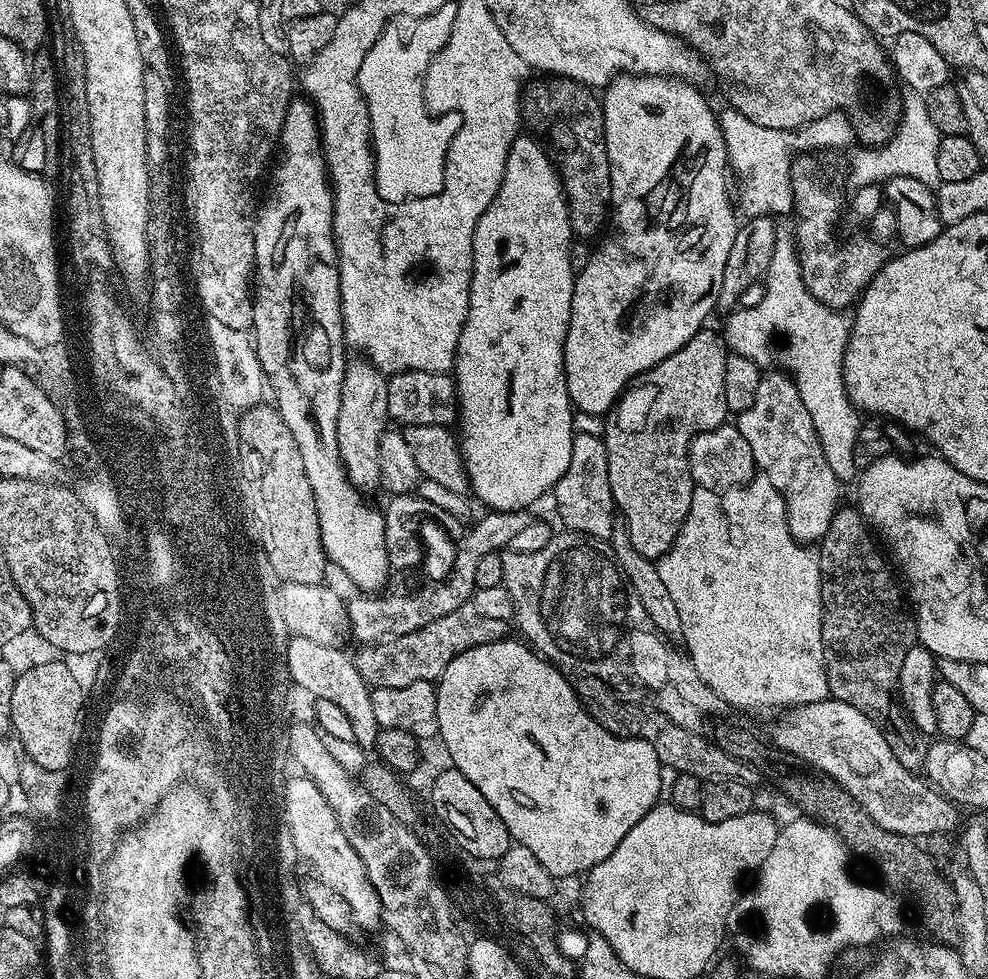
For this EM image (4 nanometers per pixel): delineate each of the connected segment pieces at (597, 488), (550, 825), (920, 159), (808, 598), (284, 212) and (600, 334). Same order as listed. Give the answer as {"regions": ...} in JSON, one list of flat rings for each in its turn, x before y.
{"regions":[[[577,431,572,437,570,466,556,484,556,512,565,529,578,532,593,542,608,542,614,527,614,505,610,490,610,474,606,462,606,446,599,435]],[[505,638,489,644,474,646,462,654,458,654,452,659,450,666,446,666,446,670,436,684,438,740,444,743,444,748,448,751,449,758,452,759,449,760,451,767,466,774,466,778,470,778,470,782,474,782,474,786,478,786,478,790,482,790,486,802,490,802,490,806,494,806,498,818,502,818,513,841,517,845,521,844,527,855,538,858,538,862,542,862,542,866,546,866,546,870,550,870,550,874,557,878,576,876,579,872,580,875,586,874,594,866,598,866,598,862,610,858,610,854,614,854,614,846,618,846,618,842,622,842,622,838,626,838,626,834,630,834,630,830,634,830,634,826,641,818,651,808,656,807,661,799,660,772,662,773,662,765,654,746,650,746,650,742,629,740,626,736,610,734,584,709,584,703,576,697,573,681,561,669,545,660,527,643,521,642,519,639,516,639,517,641,512,639]],[[907,91,902,99,902,115,898,127,888,141,881,146,868,146,863,149,864,164,854,164,850,168,851,187,855,189,866,185,882,184,890,177,904,176,916,178,924,185,934,188,941,183,938,174,938,142,940,132,930,121,924,96,914,91]],[[754,478,749,484,743,484,740,488,725,488,723,491,713,490,711,488,696,488,692,493,692,501,690,502,690,510,686,514,684,524,680,528,678,538,670,546,667,554,655,561,658,574,662,574,662,583,666,586,670,598,674,602,674,607,678,610,678,619,682,622,682,630,680,636,684,640,683,647,686,649,687,659,692,661,694,670,698,670,698,674,702,678,702,682,706,682,706,686,710,686,710,690,714,690,720,694,720,699,725,705,733,704,736,708,780,708,779,710,787,710,789,708,797,708,800,704,809,704,810,702,818,702,819,700,829,699,828,679,826,678,826,670,824,669,824,651,822,650,822,602,820,601,820,562,817,553,811,547,805,546,800,541,795,540,790,534,790,526,788,525,788,515,786,514,786,506,782,494,778,494,778,490,774,490,774,486,763,478]],[[293,98,288,103,284,125,280,131,278,141,278,156,280,152,280,161,276,164,276,169,272,172,272,185,268,188,268,197,264,200,264,205,259,205,256,212,256,229,254,230,254,254,256,255,256,271,254,273,254,295,252,305,254,306,254,322,250,331,256,338,257,358,261,362,261,368,264,371,264,378,267,387,272,388,271,399,274,406,280,411,282,422,290,426,290,434,294,434,294,442,298,442,300,453,302,454,302,463,306,466,306,478,310,478,310,490,314,490,314,498,318,506,318,522,322,530,322,546,324,554,333,565,337,564,342,571,348,575,350,583,361,593,370,594,377,588,376,584,384,584,390,577,388,566,388,555,386,554,386,538,384,537,384,513,379,507,371,508,363,500,361,493,357,491,355,485,348,479,344,470,344,463,340,461,340,451,336,441,336,415,340,405,340,387,344,381,344,369,346,359,344,360,344,320,340,316,340,269,332,261,336,260,336,242,332,239,332,185,327,167,324,163,324,149,320,143,320,121,316,114,316,105,307,98]],[[621,74,621,75,618,75,618,76,616,76,616,77,615,77,615,78,614,78,614,79,612,79,612,80,611,80,611,82,609,82,609,83,608,83,608,87,607,87,607,88,605,88,605,89,603,89,603,92,602,92,602,111,603,111,603,113,604,113,604,141,605,141,605,142,606,142,606,154,607,154,607,155,608,155,608,161,609,161,609,162,610,162,610,194,611,194,611,195,612,195,612,199,611,199,611,201,610,201,610,228,611,228,611,224,612,224,612,233,610,233,610,234,609,234,609,236,608,236,608,237,606,237,606,236,607,236,607,235,605,235,605,236,604,236,604,237,603,237,603,239,601,239,601,240,600,240,600,241,599,241,599,243,600,243,600,242,601,242,601,244,600,244,600,249,599,249,599,248,598,248,598,247,597,247,597,248,596,248,596,249,595,249,595,251,593,251,593,254,592,254,592,257,591,257,591,258,590,258,590,262,586,262,586,266,585,266,585,267,584,267,584,268,583,268,583,270,582,270,582,271,580,271,580,272,578,272,578,273,575,273,575,276,574,276,574,283,573,283,573,285,572,285,572,317,571,317,571,318,570,318,570,326,569,326,569,327,568,327,568,333,567,333,567,334,566,334,566,342,565,342,565,343,564,343,564,374,565,374,565,376,566,376,566,390,567,390,567,391,568,391,568,397,569,397,569,398,570,398,570,399,571,399,571,400,572,400,572,406,573,406,573,409,575,409,575,411,576,411,576,412,577,412,577,413,580,413,580,412,585,412,585,414,586,414,586,415,588,415,588,416,600,416,600,415,601,415,601,416,600,416,600,417,603,417,603,416,604,416,604,415,605,415,605,413,607,413,607,412,608,412,608,411,609,411,609,409,611,409,611,408,612,408,612,407,613,407,613,405,615,405,615,403,616,403,616,401,617,401,617,400,619,400,619,398,620,398,620,394,621,394,621,392,623,392,623,391,624,391,624,389,625,389,625,388,627,388,627,387,628,387,628,385,629,385,629,384,631,384,631,383,632,383,632,381,633,381,633,380,635,380,635,379,636,379,636,377,637,377,637,376,641,376,641,375,642,375,642,373,644,373,644,372,645,372,645,371,646,371,646,370,650,370,650,369,651,369,651,368,653,368,653,367,654,367,654,366,655,366,655,365,656,365,656,364,657,364,657,363,658,363,658,362,662,362,662,361,663,361,663,360,665,360,665,359,666,359,666,358,670,358,670,354,674,354,674,353,675,353,675,352,676,352,676,351,677,351,677,350,679,350,679,348,681,348,681,347,682,347,682,346,686,346,686,342,690,342,690,338,694,338,694,334,695,334,695,333,696,333,696,332,699,332,699,331,700,331,700,329,701,329,701,327,702,327,702,325,703,325,703,324,704,324,704,323,705,323,705,321,707,321,707,320,704,320,704,319,706,319,706,318,707,318,707,316,708,316,708,315,710,315,710,314,711,314,711,312,714,312,714,309,715,309,715,308,716,308,716,296,717,296,717,294,718,294,718,293,719,293,719,292,720,292,720,287,721,287,721,286,722,286,722,270,726,270,726,258,730,258,730,246,734,246,734,238,735,238,735,237,736,237,736,230,737,230,737,227,738,227,738,219,737,219,737,220,736,220,736,216,737,216,737,213,736,213,736,212,735,212,735,211,734,211,734,208,733,208,733,212,734,212,734,213,732,213,732,208,731,208,731,206,730,206,730,205,728,205,728,196,727,196,727,194,726,194,726,193,724,193,724,172,725,172,725,176,726,176,726,167,727,167,727,160,728,160,728,146,727,146,727,144,725,144,725,143,724,143,724,134,723,134,723,132,721,132,721,130,720,130,720,121,719,121,719,119,718,119,718,116,717,116,717,113,716,113,716,112,715,112,715,111,714,111,714,112,713,112,713,113,712,113,712,108,711,108,711,106,710,106,710,105,708,105,708,100,707,100,707,98,706,98,706,97,704,97,704,96,703,96,703,94,702,94,702,93,700,93,700,92,703,92,703,91,701,91,701,89,700,89,700,88,699,88,699,87,697,87,697,85,695,85,695,84,690,84,690,83,688,83,688,81,686,81,686,80,678,80,678,79,675,79,675,78,673,78,673,77,671,77,671,76,633,76,633,75,631,75,631,74]]]}

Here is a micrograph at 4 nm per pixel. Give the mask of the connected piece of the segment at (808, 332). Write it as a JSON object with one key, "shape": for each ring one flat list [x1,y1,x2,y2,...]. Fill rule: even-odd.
{"shape":[[777,239,776,258,768,268,767,284,768,289,765,290,760,304,754,305,753,308,737,307,729,315,733,316,729,318,728,325,722,328,722,335,733,353,750,359,761,369,768,370,775,366,791,376,798,386,798,394,806,405,806,411,814,422,816,433,822,442,822,450,826,454,826,462,838,466,845,477,846,475,855,477,858,470,854,466,854,441,858,439,862,413,853,404,844,385,844,351,848,345,849,321,843,320,840,317,843,315,837,309,827,308,825,304,818,302,818,298,814,298,810,290,806,290,800,273,800,259,796,253,795,239]]}

